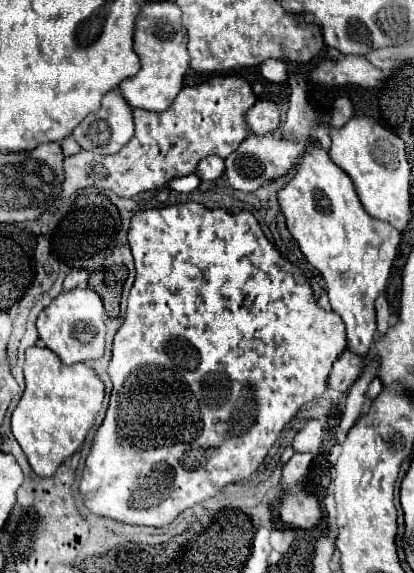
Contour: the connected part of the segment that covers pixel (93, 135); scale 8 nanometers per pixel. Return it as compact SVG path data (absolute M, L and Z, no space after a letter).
M117 90L103 96L101 108L91 112L75 130L73 140L83 148L97 154L115 154L133 136L131 106Z

